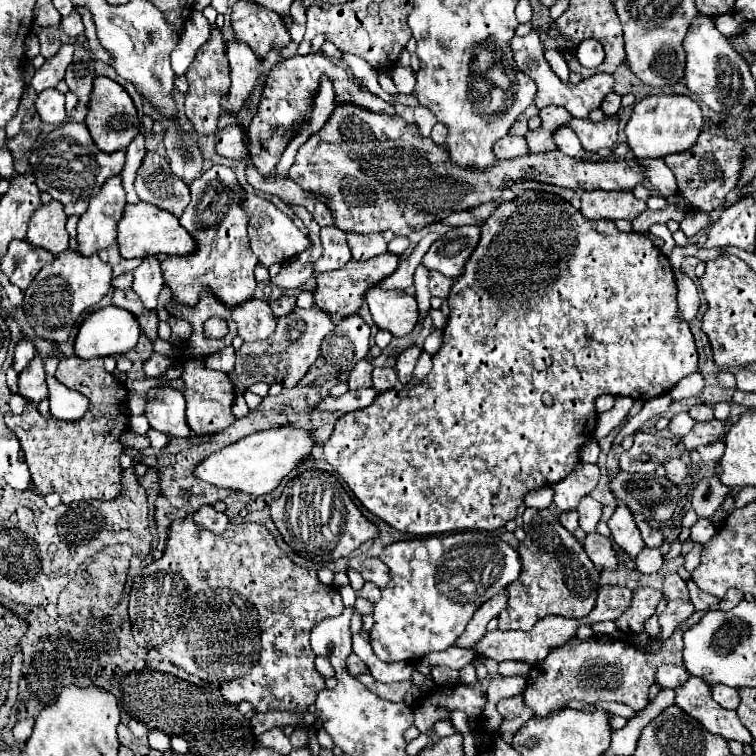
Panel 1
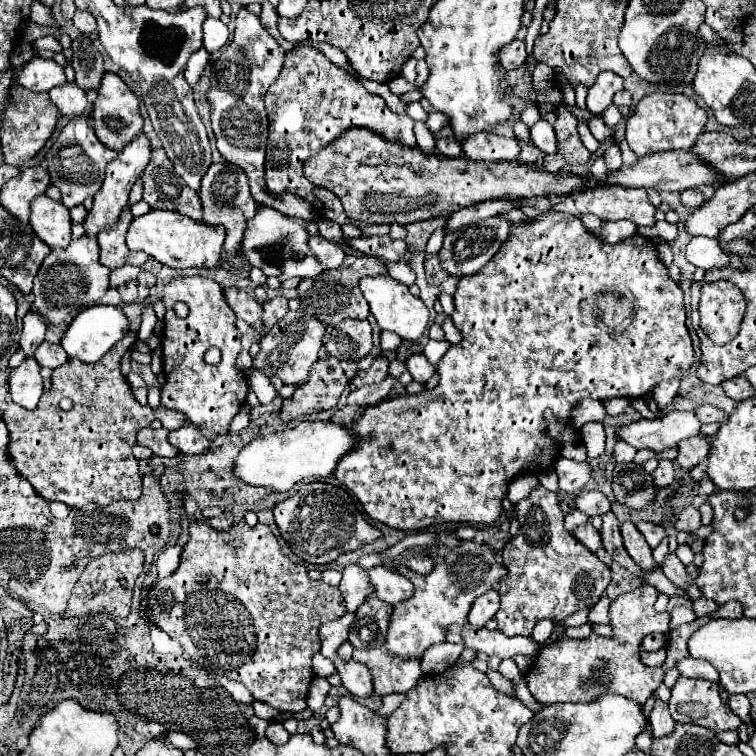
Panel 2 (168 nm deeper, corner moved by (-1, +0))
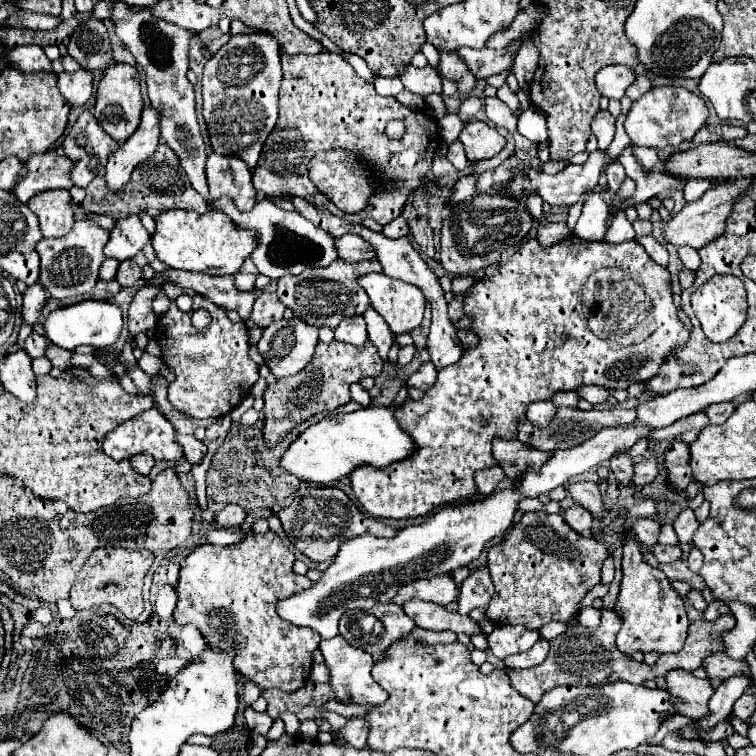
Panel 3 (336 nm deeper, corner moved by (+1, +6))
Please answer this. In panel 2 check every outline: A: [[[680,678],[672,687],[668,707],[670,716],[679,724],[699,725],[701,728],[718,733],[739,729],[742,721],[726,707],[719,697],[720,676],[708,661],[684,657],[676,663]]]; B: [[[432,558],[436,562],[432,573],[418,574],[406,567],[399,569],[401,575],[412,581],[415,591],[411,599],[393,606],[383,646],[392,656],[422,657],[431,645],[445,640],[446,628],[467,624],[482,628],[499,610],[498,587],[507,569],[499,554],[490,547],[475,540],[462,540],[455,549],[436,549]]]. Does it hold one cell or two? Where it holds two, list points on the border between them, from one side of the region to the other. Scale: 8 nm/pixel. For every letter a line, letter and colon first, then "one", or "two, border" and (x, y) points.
A: two, border (680, 676), (698, 677), (719, 684)
B: two, border (497, 590), (489, 588), (472, 603), (467, 614), (468, 623)

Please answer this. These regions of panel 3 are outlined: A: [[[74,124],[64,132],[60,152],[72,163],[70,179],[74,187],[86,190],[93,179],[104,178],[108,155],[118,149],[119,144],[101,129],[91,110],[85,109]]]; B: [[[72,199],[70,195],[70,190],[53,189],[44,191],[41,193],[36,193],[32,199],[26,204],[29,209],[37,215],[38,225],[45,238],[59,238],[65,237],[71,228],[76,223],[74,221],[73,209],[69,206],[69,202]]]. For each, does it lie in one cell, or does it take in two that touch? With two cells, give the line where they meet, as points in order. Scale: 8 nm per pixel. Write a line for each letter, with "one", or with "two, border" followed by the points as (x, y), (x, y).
A: one
B: one

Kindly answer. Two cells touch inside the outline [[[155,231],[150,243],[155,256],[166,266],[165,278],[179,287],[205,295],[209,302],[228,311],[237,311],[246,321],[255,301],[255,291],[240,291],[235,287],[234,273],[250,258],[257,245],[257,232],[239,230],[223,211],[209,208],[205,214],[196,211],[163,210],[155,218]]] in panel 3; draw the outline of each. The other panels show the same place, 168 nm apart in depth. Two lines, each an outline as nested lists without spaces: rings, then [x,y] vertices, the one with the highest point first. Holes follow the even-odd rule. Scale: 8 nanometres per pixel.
[[[209,208],[205,214],[183,209],[163,210],[154,221],[155,231],[150,243],[157,259],[171,270],[233,275],[239,272],[257,245],[257,232],[239,230],[226,213],[217,209]]]
[[[165,270],[165,278],[179,287],[205,295],[209,302],[216,303],[228,311],[237,311],[241,320],[246,321],[255,301],[255,291],[240,291],[235,287],[235,277],[227,274],[215,276],[208,273],[183,270]]]

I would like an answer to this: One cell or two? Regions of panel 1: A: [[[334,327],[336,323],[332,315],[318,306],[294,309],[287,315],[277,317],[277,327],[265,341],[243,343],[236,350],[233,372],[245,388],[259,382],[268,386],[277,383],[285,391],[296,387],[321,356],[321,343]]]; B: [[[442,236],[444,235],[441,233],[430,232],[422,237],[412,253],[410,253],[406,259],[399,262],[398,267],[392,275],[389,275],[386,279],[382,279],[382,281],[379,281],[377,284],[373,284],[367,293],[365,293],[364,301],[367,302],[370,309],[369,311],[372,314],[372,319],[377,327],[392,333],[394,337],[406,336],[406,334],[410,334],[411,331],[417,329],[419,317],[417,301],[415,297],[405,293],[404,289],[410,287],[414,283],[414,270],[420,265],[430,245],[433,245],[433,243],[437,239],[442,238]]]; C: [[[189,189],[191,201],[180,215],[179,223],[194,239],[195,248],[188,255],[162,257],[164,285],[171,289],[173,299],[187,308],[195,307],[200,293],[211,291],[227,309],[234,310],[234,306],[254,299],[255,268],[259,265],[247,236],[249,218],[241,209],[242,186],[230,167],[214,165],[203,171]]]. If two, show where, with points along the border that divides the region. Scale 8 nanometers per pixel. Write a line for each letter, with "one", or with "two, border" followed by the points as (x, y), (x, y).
A: one
B: two, border (372, 286), (388, 289), (404, 291)
C: one

